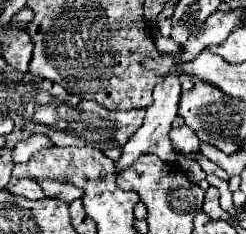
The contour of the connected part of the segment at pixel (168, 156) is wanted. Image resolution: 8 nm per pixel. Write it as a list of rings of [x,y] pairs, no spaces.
[[[173,67],[169,71],[169,75],[165,79],[161,79],[157,85],[155,85],[155,91],[153,91],[153,105],[147,107],[147,115],[145,115],[145,121],[143,121],[143,127],[133,133],[129,137],[129,141],[121,147],[121,157],[115,161],[115,173],[121,173],[123,169],[127,169],[129,165],[133,165],[137,161],[137,157],[141,155],[147,155],[147,153],[153,153],[153,155],[159,155],[163,161],[167,163],[175,163],[177,161],[177,153],[173,151],[171,147],[171,141],[169,141],[169,131],[171,131],[171,123],[177,115],[177,101],[181,97],[181,83],[179,83],[179,67]]]

